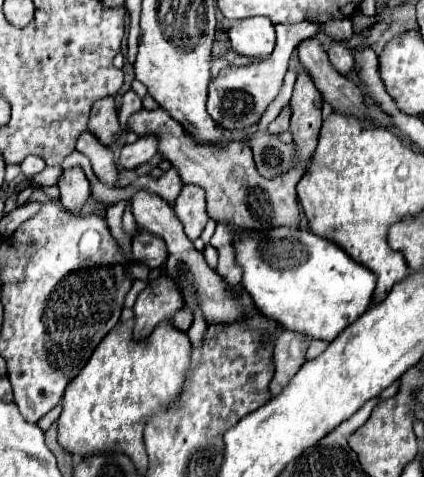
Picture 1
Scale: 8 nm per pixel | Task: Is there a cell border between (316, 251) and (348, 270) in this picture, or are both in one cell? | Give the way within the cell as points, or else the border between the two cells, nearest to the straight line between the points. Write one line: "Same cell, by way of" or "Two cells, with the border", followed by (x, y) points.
Same cell, by way of (334, 259)

